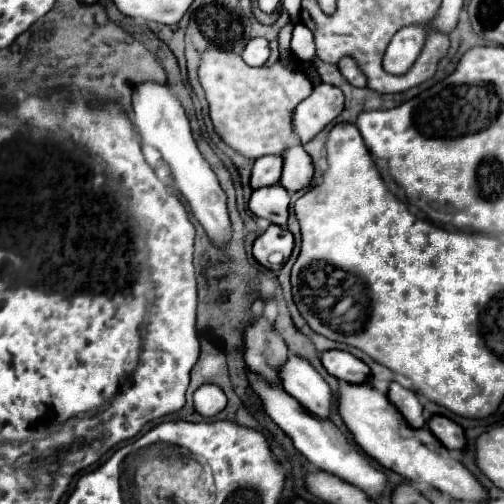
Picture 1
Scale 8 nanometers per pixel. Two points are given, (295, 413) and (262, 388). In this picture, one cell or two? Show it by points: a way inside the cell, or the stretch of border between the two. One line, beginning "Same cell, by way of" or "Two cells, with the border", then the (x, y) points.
Same cell, by way of (280, 405)

